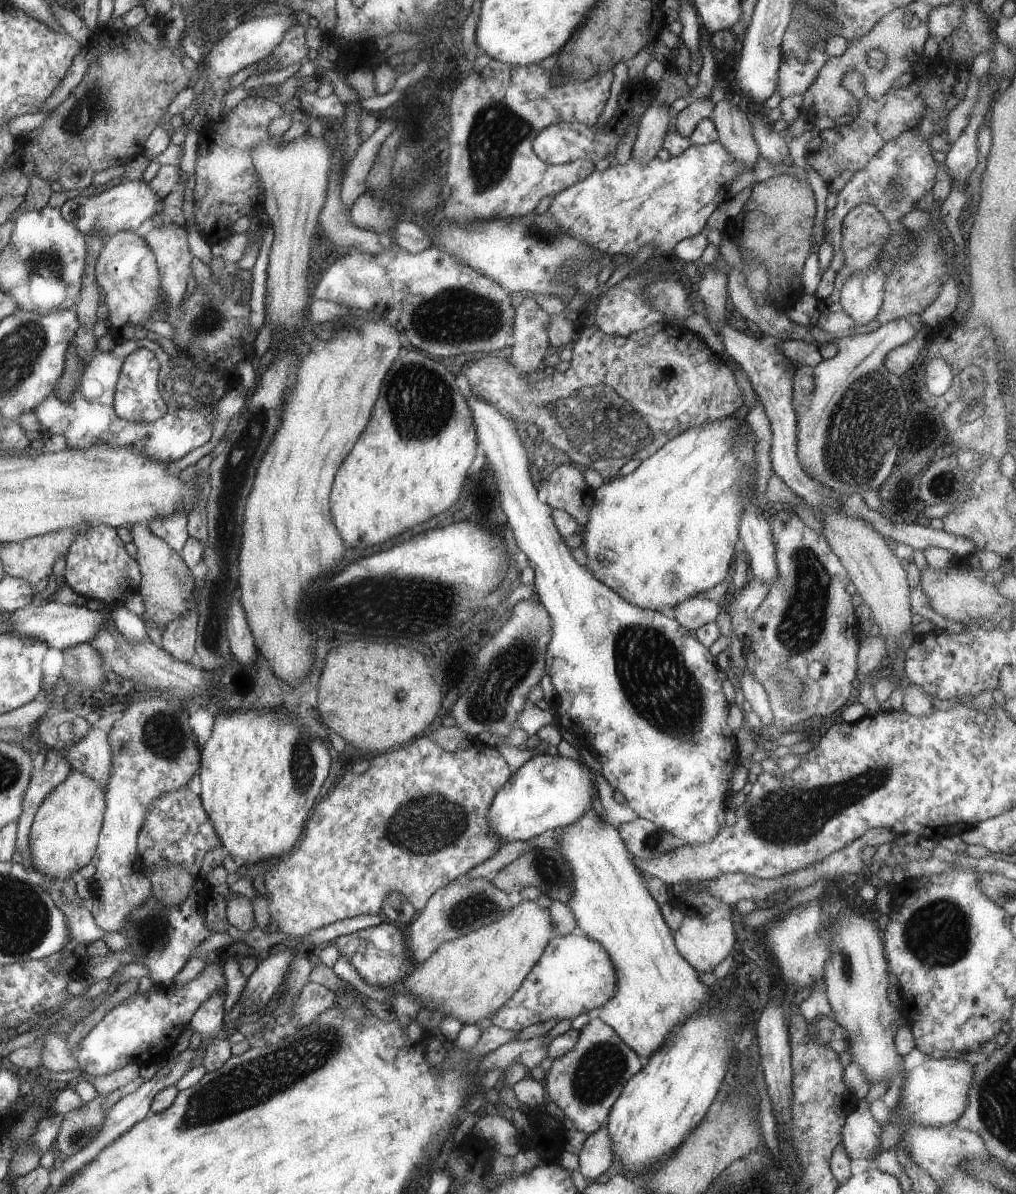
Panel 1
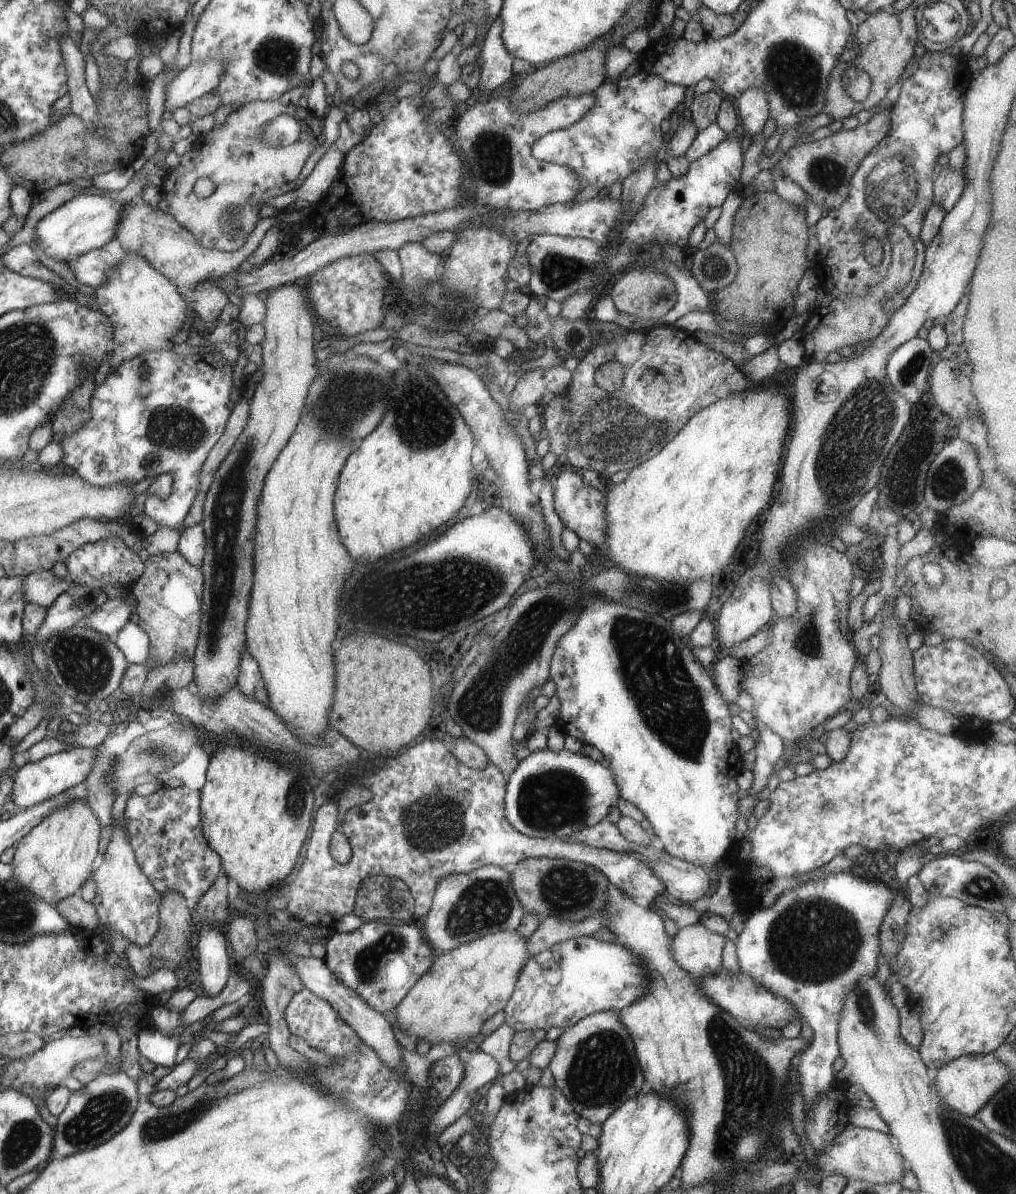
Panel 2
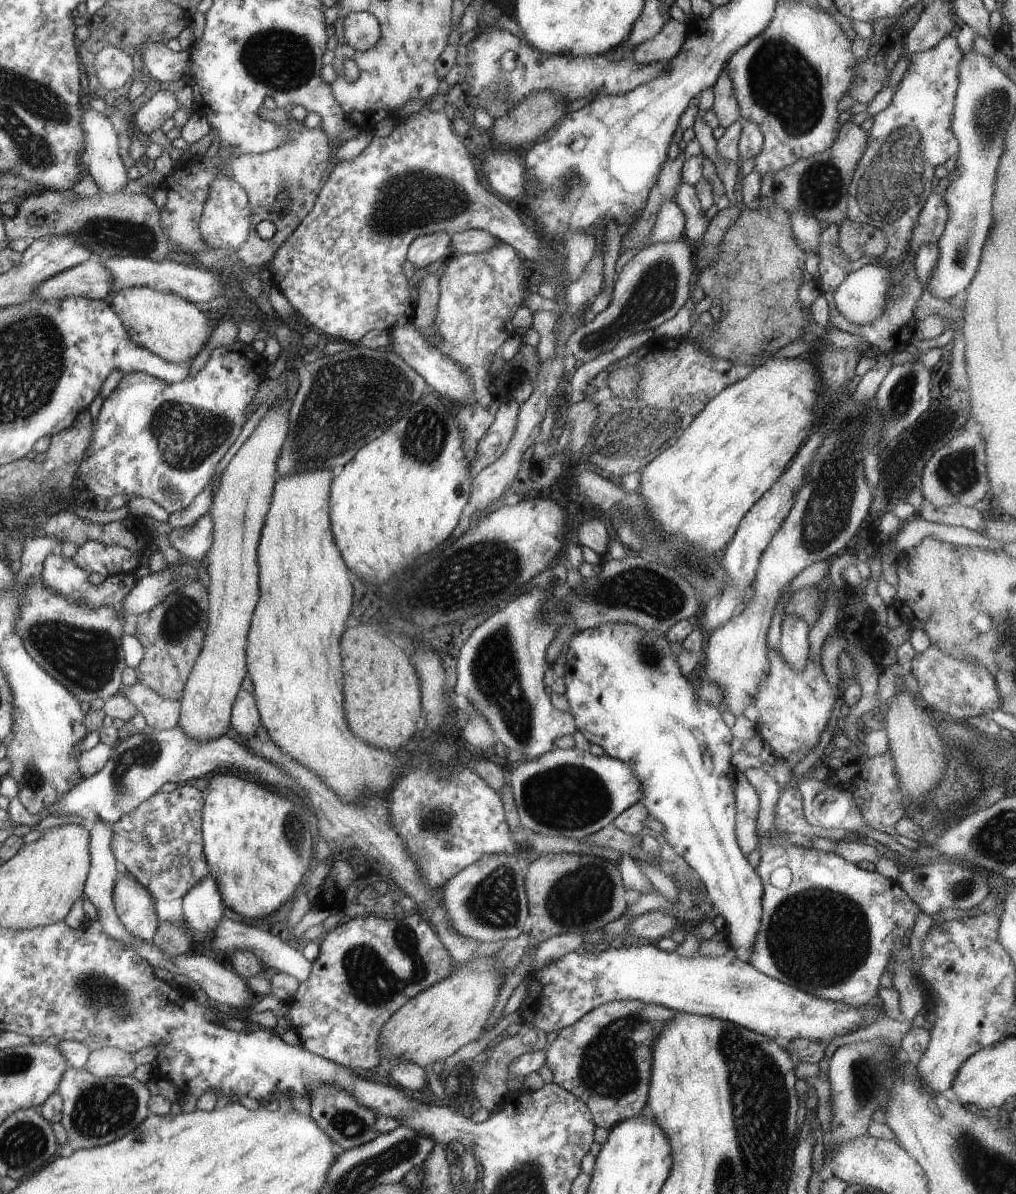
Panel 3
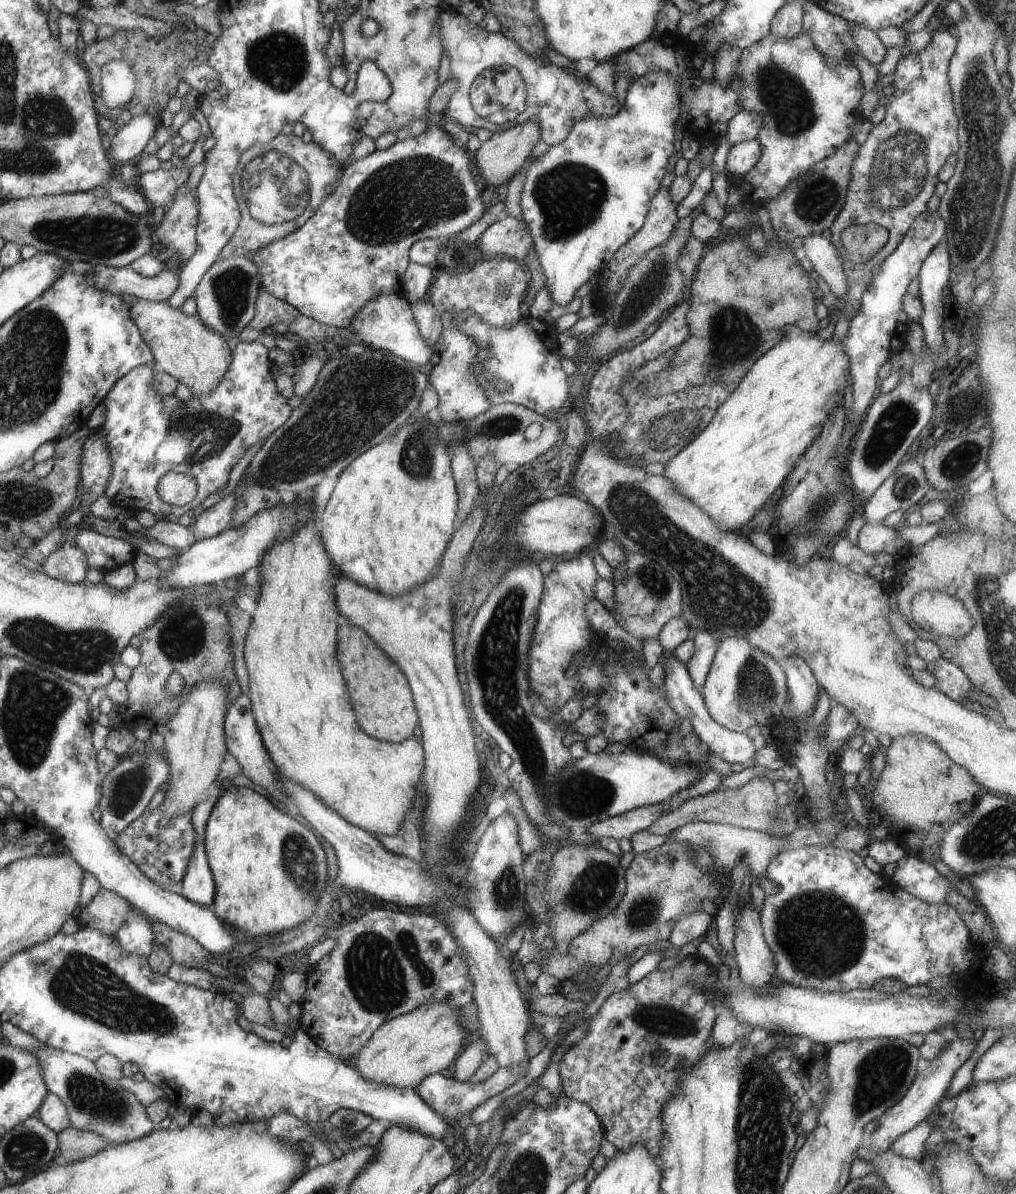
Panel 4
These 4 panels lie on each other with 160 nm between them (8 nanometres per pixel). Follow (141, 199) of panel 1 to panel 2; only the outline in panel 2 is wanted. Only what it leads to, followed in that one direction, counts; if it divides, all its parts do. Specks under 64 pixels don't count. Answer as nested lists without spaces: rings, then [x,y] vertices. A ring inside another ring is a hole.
[[[78,195],[77,198],[68,200],[60,208],[46,214],[38,222],[35,228],[38,246],[46,256],[51,256],[52,259],[62,263],[70,262],[72,258],[78,258],[80,254],[90,253],[90,250],[102,249],[108,242],[117,237],[122,216],[127,213],[129,208],[128,202],[104,195]]]

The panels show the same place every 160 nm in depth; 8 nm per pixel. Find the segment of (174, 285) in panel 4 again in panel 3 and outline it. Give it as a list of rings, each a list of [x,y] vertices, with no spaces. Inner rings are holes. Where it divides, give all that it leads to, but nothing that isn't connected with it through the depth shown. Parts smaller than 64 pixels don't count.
[[[91,258],[42,282],[42,285],[34,290],[34,297],[30,300],[62,300],[75,297],[102,301],[109,299],[111,294],[108,270],[102,268],[99,259]]]

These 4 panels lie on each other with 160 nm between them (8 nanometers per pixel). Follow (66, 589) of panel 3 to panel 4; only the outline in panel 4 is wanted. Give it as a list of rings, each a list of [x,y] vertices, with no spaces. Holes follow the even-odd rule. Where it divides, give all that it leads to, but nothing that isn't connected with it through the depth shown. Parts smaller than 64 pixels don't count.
[[[65,545],[52,552],[42,564],[43,574],[68,583],[86,582],[89,570],[87,555],[77,545]]]

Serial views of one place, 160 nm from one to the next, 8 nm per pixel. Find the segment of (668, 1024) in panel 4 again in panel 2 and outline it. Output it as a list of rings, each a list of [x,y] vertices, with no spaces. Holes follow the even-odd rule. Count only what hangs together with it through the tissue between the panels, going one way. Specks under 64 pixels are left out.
[[[618,1011],[590,1014],[562,1031],[556,1042],[558,1048],[548,1066],[556,1080],[556,1088],[568,1098],[579,1117],[592,1124],[602,1124],[628,1098],[641,1092],[643,1072],[634,1052],[634,1042],[622,1026]]]

